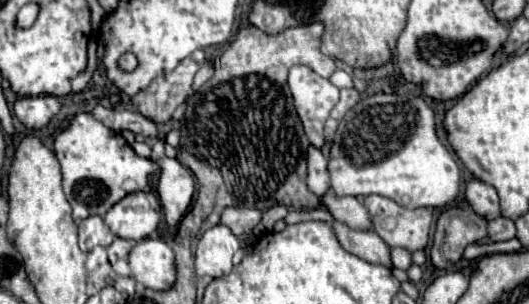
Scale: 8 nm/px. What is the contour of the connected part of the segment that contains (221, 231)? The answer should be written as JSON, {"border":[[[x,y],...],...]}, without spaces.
{"border":[[[215,225],[203,233],[195,251],[195,271],[199,277],[225,277],[233,263],[233,253],[241,247],[241,239],[235,237],[225,225]]]}

